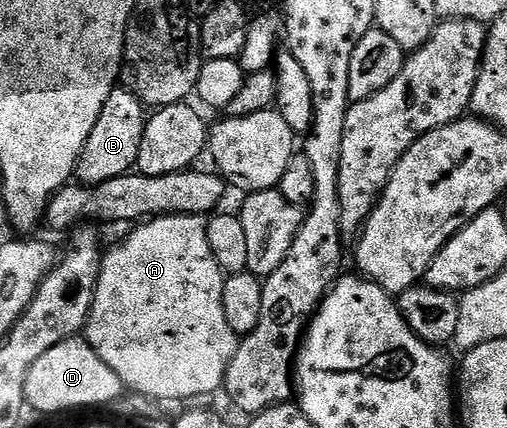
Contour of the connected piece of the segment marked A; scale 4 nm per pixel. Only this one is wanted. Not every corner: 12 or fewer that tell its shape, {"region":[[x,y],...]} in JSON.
{"region":[[206,219],[107,250],[84,338],[127,388],[215,393],[240,339]]}

